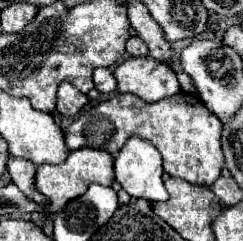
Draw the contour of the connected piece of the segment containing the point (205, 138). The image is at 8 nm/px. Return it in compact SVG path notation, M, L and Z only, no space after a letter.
M178 92L172 98L148 104L140 100L136 94L116 94L110 100L104 100L96 106L88 106L82 116L66 130L66 144L70 150L78 150L84 146L102 148L116 156L116 152L126 144L126 138L140 136L152 142L164 158L164 170L182 178L190 184L212 186L224 168L222 156L222 122L204 108L204 102L192 94L192 98L184 92Z

